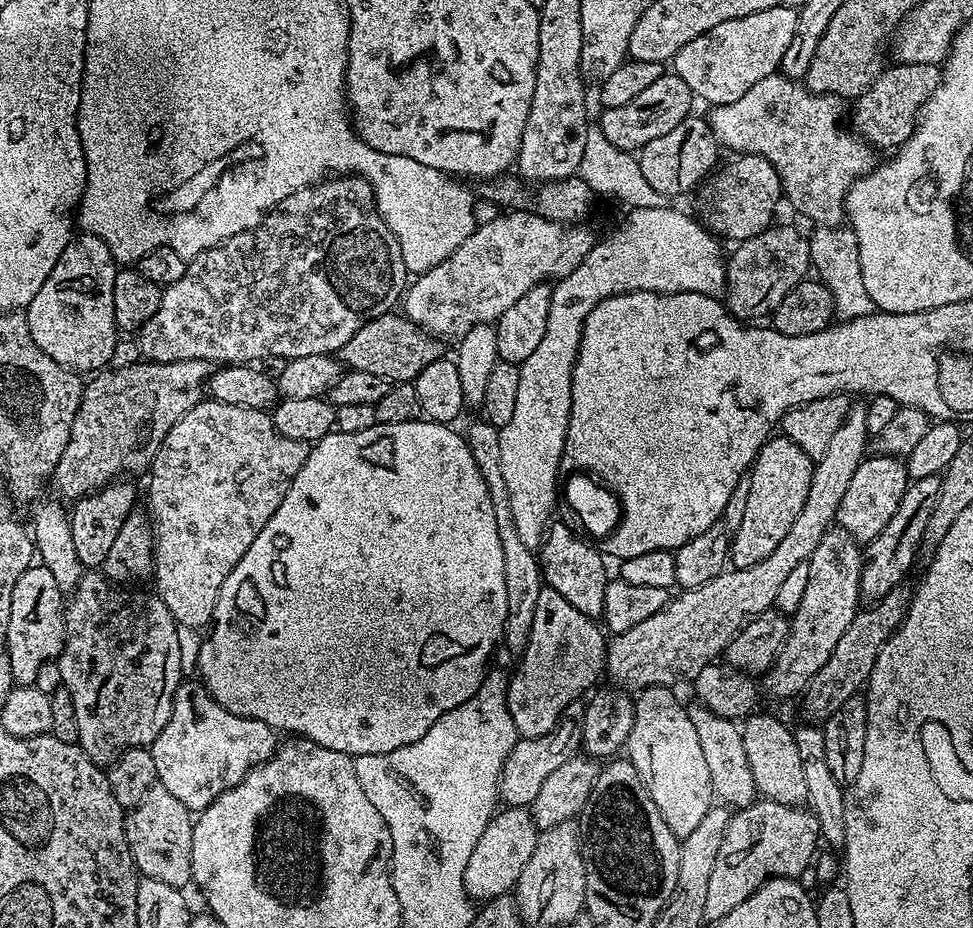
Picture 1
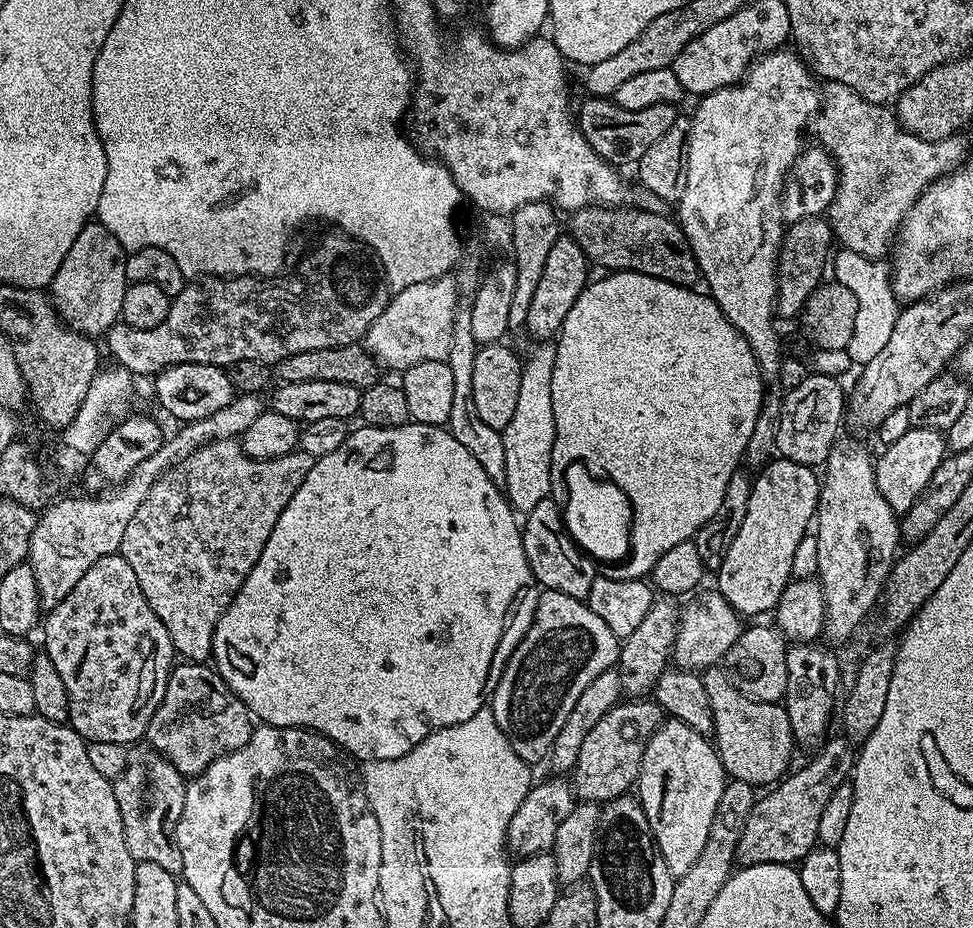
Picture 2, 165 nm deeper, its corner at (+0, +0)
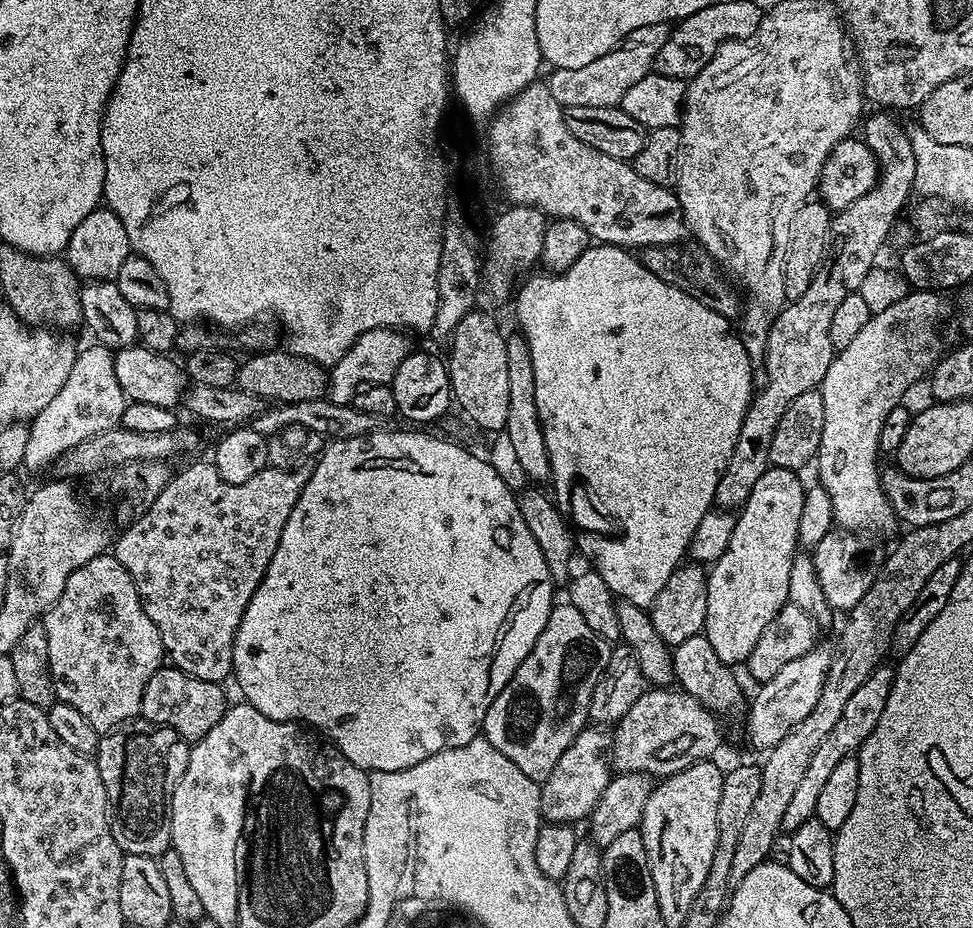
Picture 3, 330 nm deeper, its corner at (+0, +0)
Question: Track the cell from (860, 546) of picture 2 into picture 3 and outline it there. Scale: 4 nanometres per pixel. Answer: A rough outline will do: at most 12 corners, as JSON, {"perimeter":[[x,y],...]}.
{"perimeter":[[912,290],[839,349],[814,468],[841,529],[884,532],[880,435],[942,355]]}

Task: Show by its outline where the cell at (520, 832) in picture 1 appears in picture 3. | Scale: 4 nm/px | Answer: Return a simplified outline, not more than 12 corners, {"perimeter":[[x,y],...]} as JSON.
{"perimeter":[[585,727],[540,784],[549,824],[587,821],[610,779],[610,736]]}

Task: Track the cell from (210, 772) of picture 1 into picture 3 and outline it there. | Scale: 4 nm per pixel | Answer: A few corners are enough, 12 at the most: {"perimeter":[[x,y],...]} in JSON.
{"perimeter":[[162,666],[140,716],[201,740],[230,707],[223,687]]}

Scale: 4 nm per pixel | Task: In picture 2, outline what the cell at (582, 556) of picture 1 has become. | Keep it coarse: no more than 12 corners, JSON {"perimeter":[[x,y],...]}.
{"perimeter":[[549,498],[523,517],[541,589],[584,600],[598,568]]}

